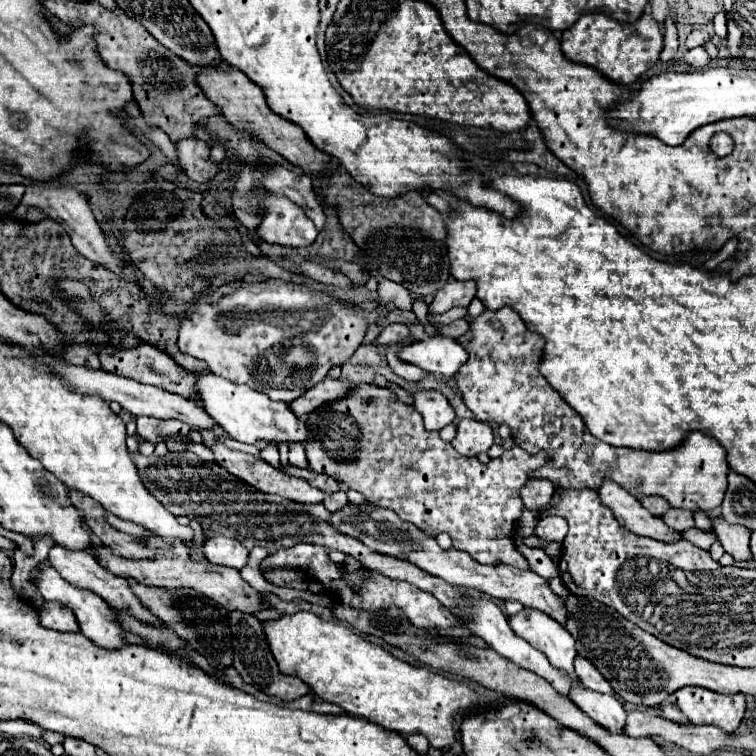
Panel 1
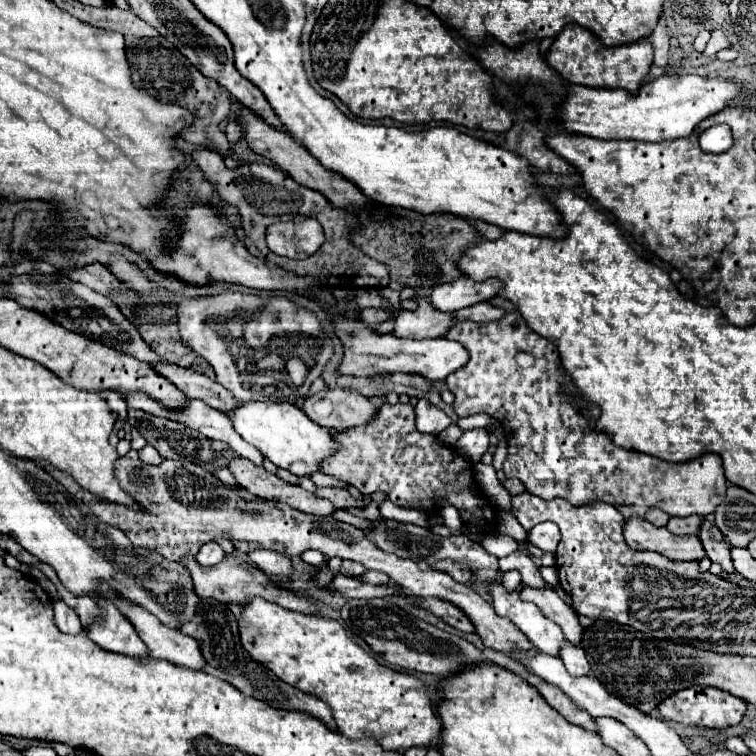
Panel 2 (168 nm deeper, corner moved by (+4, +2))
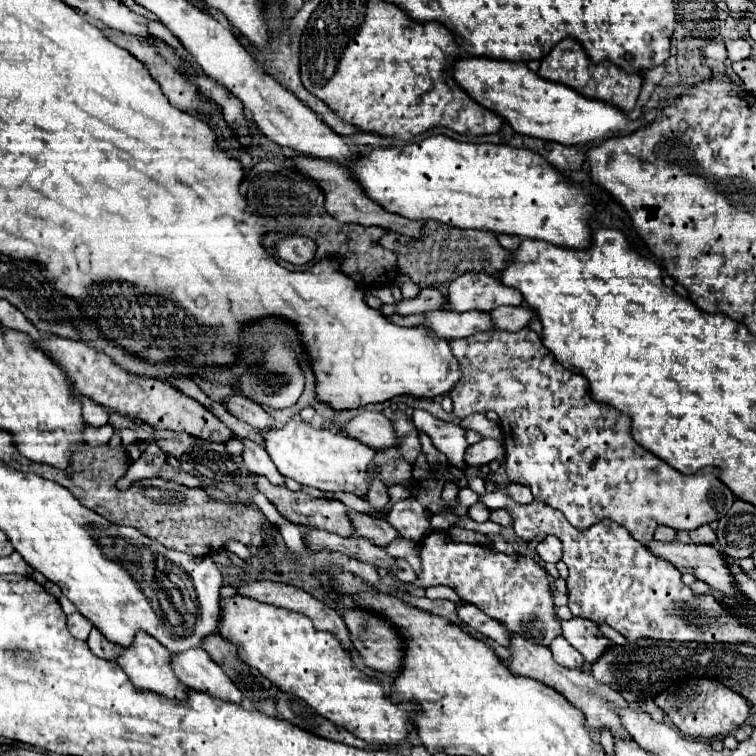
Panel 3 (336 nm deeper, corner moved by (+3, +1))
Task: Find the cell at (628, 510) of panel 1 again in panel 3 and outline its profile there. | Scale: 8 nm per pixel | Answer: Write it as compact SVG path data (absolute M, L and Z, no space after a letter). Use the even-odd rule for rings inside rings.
M650 540L646 544L654 556L672 562L682 574L692 572L696 578L708 582L712 588L722 590L726 596L738 596L740 590L736 588L730 570L726 568L726 562L720 552L716 552L710 544L682 544L678 540L674 542L658 542Z

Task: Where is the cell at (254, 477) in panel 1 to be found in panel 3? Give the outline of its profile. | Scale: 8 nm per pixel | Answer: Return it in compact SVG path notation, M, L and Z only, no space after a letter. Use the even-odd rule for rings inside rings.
M252 474L250 476L252 484L276 506L276 510L290 522L294 524L300 524L300 526L314 526L314 528L322 528L322 530L328 530L328 532L336 532L340 536L350 536L354 534L354 528L348 520L348 508L340 502L340 500L326 500L326 498L308 498L304 496L302 492L292 492L288 490L286 486L274 486L270 484L264 476L258 476L258 474Z

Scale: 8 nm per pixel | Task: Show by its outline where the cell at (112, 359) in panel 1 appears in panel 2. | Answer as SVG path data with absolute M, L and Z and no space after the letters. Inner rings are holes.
M157 363L153 365L155 371L159 371L163 377L167 377L177 389L181 389L189 399L201 399L207 405L211 405L217 411L231 413L239 407L239 401L217 381L195 373L191 369L183 369L171 363Z

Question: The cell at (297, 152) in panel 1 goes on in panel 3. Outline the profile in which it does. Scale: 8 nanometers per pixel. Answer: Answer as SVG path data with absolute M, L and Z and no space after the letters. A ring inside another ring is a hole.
M296 154L290 160L292 160L294 168L300 174L304 174L306 178L312 178L322 188L322 192L326 196L326 210L336 220L340 220L340 222L356 222L356 224L362 224L362 226L380 226L380 228L388 228L388 230L394 230L398 234L406 234L406 236L414 236L414 238L420 236L420 228L422 228L420 220L410 220L410 218L404 218L400 214L392 214L392 212L384 210L380 204L372 202L364 194L360 184L354 182L348 176L348 170L342 164L322 160L322 158L314 158L314 156L304 156L304 154Z

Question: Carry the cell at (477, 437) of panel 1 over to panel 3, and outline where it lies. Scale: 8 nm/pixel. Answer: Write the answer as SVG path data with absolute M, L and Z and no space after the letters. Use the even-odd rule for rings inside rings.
M482 438L480 442L472 444L466 448L466 464L468 466L482 466L482 464L490 464L496 458L504 456L504 444L500 440L494 438Z

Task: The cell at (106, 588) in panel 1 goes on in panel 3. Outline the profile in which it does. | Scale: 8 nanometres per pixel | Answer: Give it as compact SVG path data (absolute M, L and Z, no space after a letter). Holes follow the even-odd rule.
M190 648L172 654L170 668L178 676L178 680L190 688L198 688L228 702L240 702L242 698L240 690L202 648Z

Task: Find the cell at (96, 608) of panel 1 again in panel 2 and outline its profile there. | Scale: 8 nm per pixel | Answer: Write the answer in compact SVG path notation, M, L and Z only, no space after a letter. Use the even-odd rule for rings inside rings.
M103 601L99 611L103 621L95 623L85 631L89 639L93 639L101 649L111 653L121 653L139 659L149 657L147 645L139 639L131 621L125 619L125 615L117 609L113 601Z

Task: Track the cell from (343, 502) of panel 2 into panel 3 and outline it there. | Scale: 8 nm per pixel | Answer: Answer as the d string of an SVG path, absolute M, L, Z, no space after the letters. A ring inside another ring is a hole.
M348 510L348 516L350 516L350 522L354 524L354 532L358 536L364 536L364 538L372 540L378 546L386 546L388 542L392 542L398 536L396 528L392 528L382 518L374 518L374 516L356 512L356 510Z

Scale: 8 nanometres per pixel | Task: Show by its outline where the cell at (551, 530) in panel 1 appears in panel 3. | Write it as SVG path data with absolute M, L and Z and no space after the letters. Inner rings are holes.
M548 534L542 542L538 542L536 552L544 562L558 562L562 556L562 542L556 536Z

